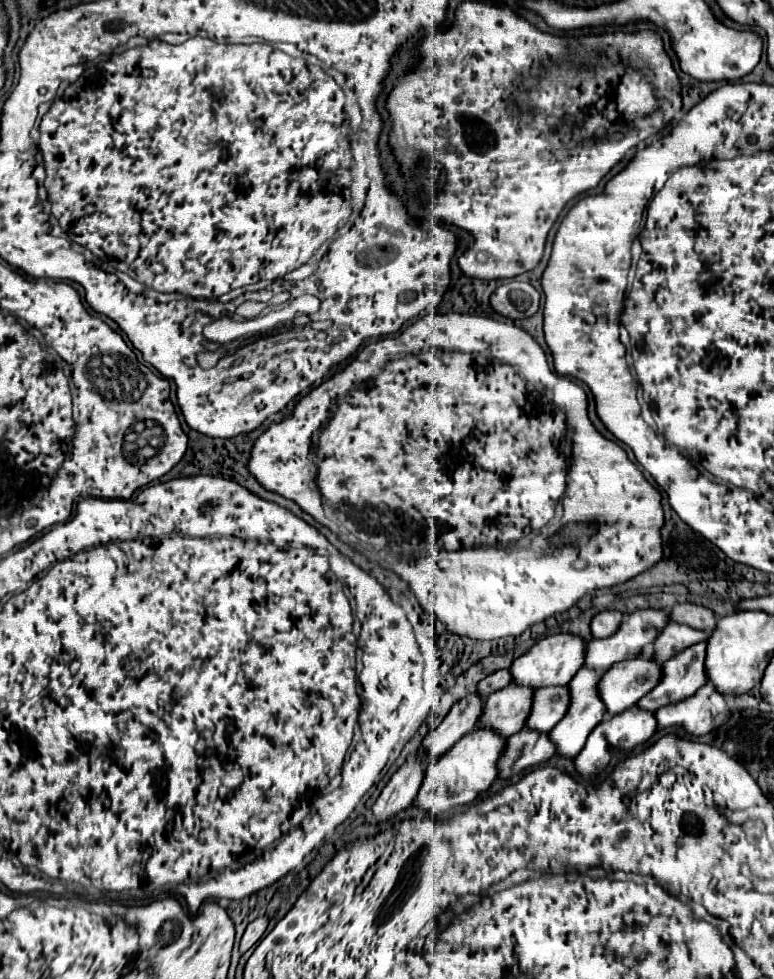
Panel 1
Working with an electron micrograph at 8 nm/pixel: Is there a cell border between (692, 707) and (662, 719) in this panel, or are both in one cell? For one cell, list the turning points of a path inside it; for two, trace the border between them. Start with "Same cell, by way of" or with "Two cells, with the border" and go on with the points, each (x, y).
Same cell, by way of (679, 716)

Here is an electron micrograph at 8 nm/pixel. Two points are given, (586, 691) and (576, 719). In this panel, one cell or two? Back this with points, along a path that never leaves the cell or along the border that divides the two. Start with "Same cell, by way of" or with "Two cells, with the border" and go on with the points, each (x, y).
Same cell, by way of (576, 717)

